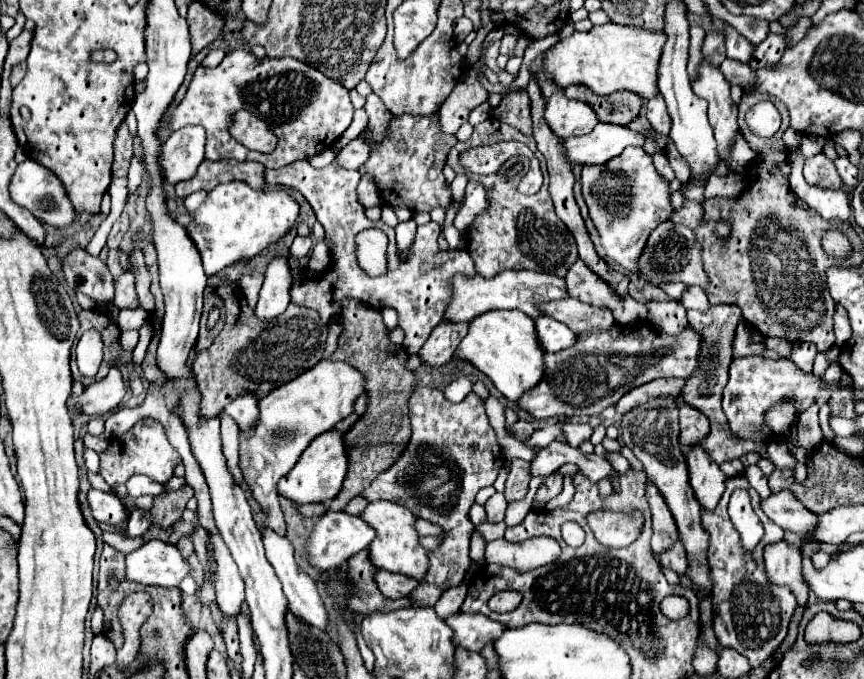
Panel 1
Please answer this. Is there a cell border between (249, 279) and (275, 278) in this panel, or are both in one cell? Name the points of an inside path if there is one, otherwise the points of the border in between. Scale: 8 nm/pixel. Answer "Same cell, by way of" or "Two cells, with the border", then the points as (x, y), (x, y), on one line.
Two cells, with the border (255, 311), (256, 305), (258, 304), (259, 292), (263, 285), (264, 275)

